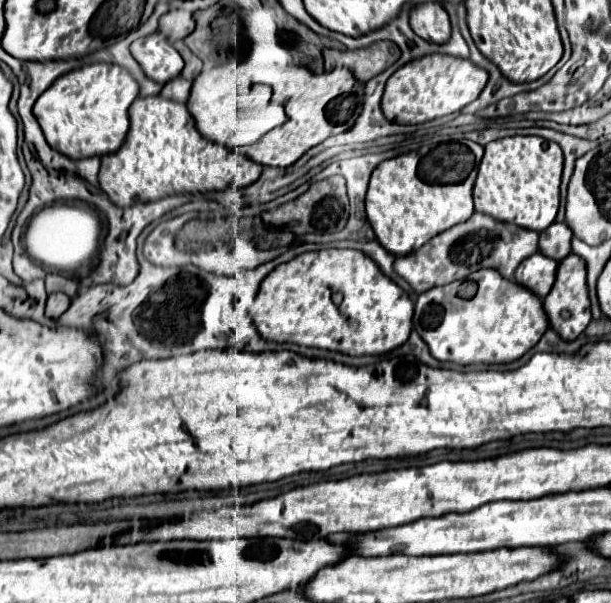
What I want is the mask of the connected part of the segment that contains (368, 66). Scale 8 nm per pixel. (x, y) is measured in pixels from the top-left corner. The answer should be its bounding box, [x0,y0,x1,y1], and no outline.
[340,42,400,82]

